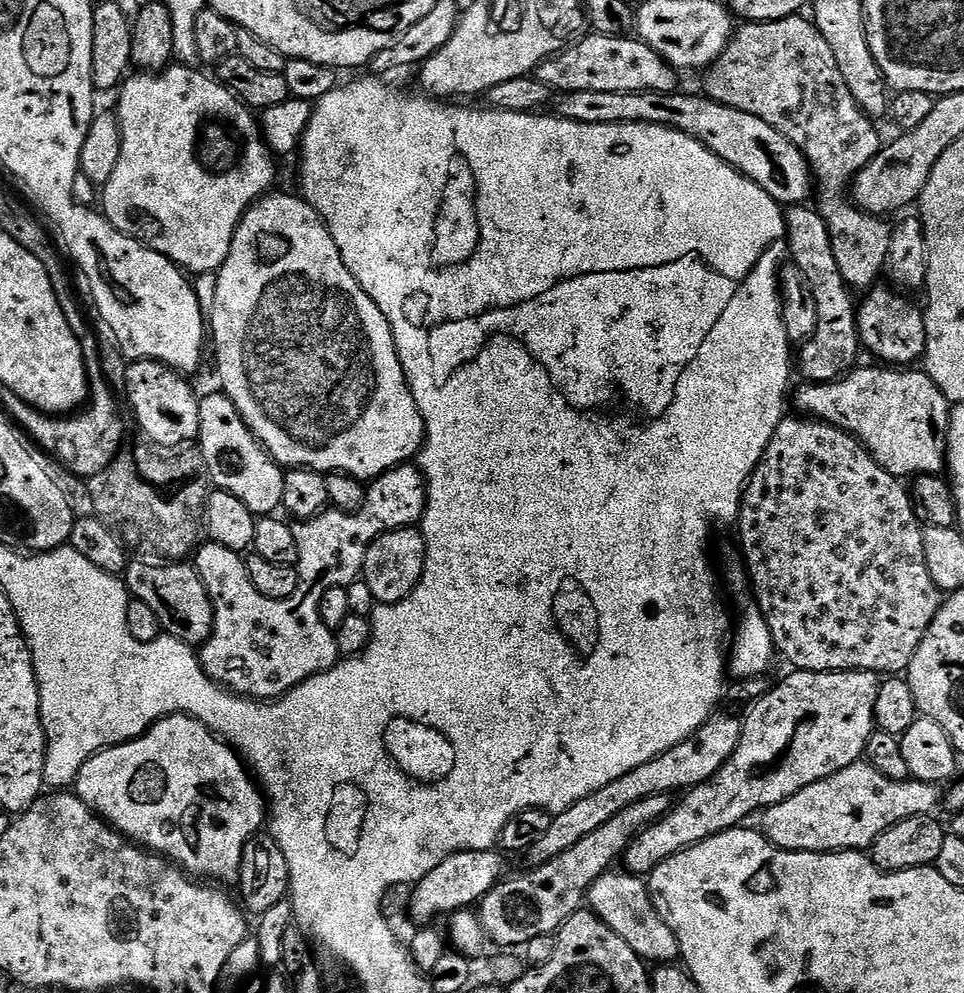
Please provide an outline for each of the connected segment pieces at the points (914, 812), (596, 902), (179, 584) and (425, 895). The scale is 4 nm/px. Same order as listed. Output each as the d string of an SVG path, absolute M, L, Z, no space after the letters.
M857 762L838 770L830 778L814 782L798 794L764 809L759 817L759 827L764 837L775 848L785 848L787 852L843 852L845 850L868 850L874 841L890 826L911 816L927 816L936 803L941 803L942 792L935 784L924 784L920 780L891 780L867 762Z
M627 870L616 871L605 872L594 882L594 886L590 886L586 897L587 907L598 919L606 922L606 926L610 926L610 930L614 930L614 934L618 934L618 938L622 938L622 942L626 942L626 946L630 946L630 950L634 950L641 960L653 960L656 966L679 961L678 938L653 906L647 883Z
M140 562L144 564L129 563L126 573L126 587L133 597L142 602L146 602L146 606L150 606L150 610L154 610L154 614L158 614L158 622L161 629L167 635L178 638L182 642L193 646L202 646L210 638L212 627L214 626L214 606L210 602L210 594L206 590L206 586L202 582L202 578L196 572L195 567L188 562Z
M499 851L490 852L459 852L442 866L434 866L426 878L417 880L412 890L412 901L408 907L407 915L412 916L413 925L428 926L433 923L435 916L451 917L454 912L463 912L479 905L484 895L493 886L499 884L504 872L505 857Z

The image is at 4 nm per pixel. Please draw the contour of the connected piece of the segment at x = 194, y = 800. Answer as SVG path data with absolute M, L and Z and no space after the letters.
M163 716L157 724L152 725L147 732L143 732L137 740L115 744L113 748L103 748L98 754L90 757L82 766L82 770L76 775L74 792L82 802L86 802L88 808L92 809L100 819L107 820L117 832L121 832L129 840L161 856L168 857L173 864L183 868L185 872L193 877L203 878L208 882L220 882L216 880L239 881L242 854L246 850L246 842L250 842L253 836L263 829L260 827L263 824L265 827L266 824L266 797L258 787L257 781L250 775L249 769L244 761L240 759L236 749L193 716Z

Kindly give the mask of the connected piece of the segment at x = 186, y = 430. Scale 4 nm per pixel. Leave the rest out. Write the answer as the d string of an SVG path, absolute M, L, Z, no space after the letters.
M134 360L124 372L128 387L128 404L153 445L164 450L176 450L187 440L195 441L200 434L201 397L187 384L185 377L157 360Z

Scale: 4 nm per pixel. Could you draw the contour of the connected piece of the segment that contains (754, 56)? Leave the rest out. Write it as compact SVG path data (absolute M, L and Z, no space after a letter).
M797 14L765 24L748 22L737 27L726 50L722 50L712 67L707 69L705 76L708 77L704 80L703 91L709 100L734 110L746 110L746 114L754 114L754 118L770 122L778 134L786 134L786 138L790 138L790 142L802 150L808 165L812 167L814 188L818 196L820 192L818 211L830 230L834 262L838 262L838 270L849 289L853 293L864 294L881 283L880 275L884 276L888 268L893 225L887 219L857 208L850 199L850 189L856 175L880 153L882 139L879 130L872 125L875 123L854 102L854 94L850 94L839 72L838 62L834 62L834 53L830 51L830 46L826 46L826 38L822 38L811 19L804 18Z

